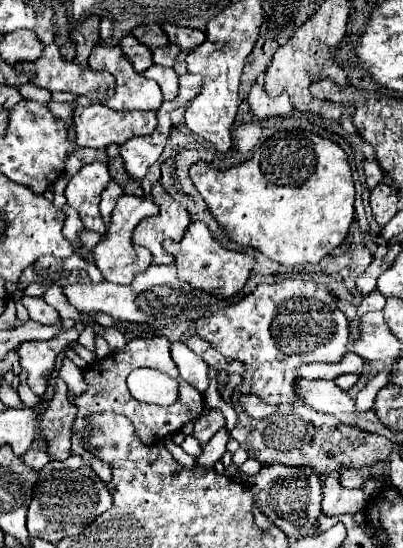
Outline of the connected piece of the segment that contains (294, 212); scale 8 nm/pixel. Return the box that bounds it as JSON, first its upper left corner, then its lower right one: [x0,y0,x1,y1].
[190,132,354,266]

